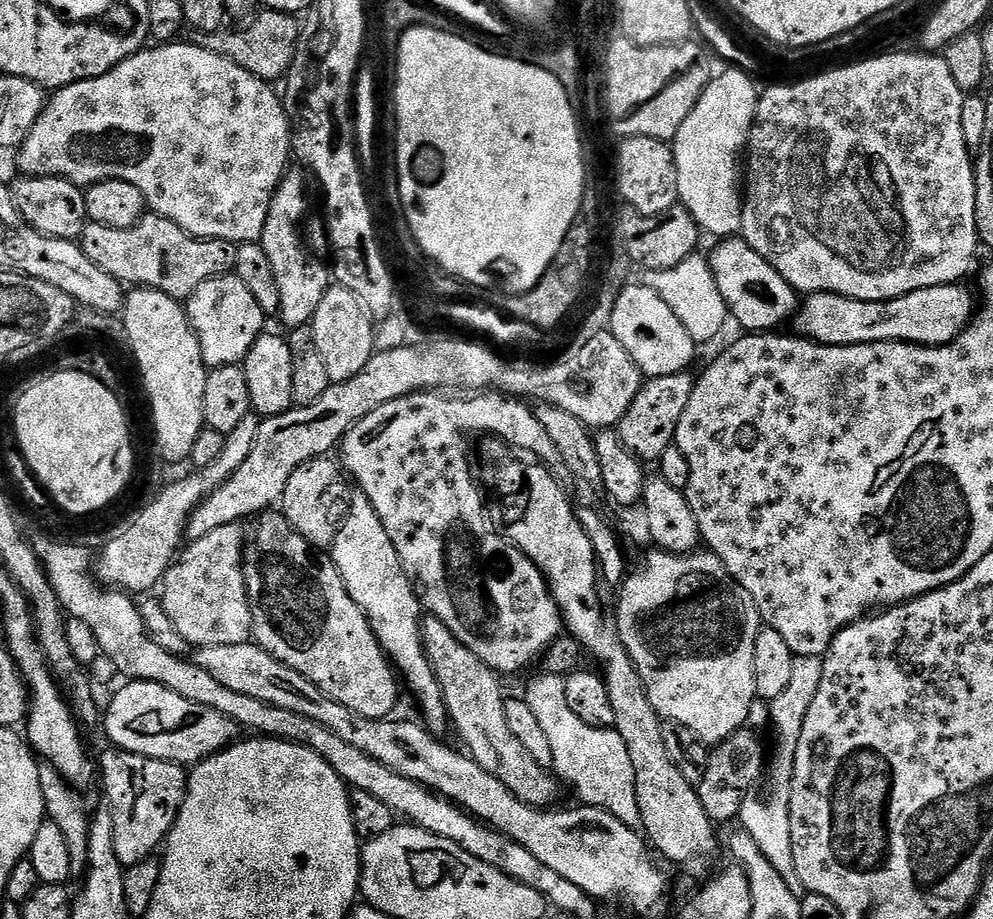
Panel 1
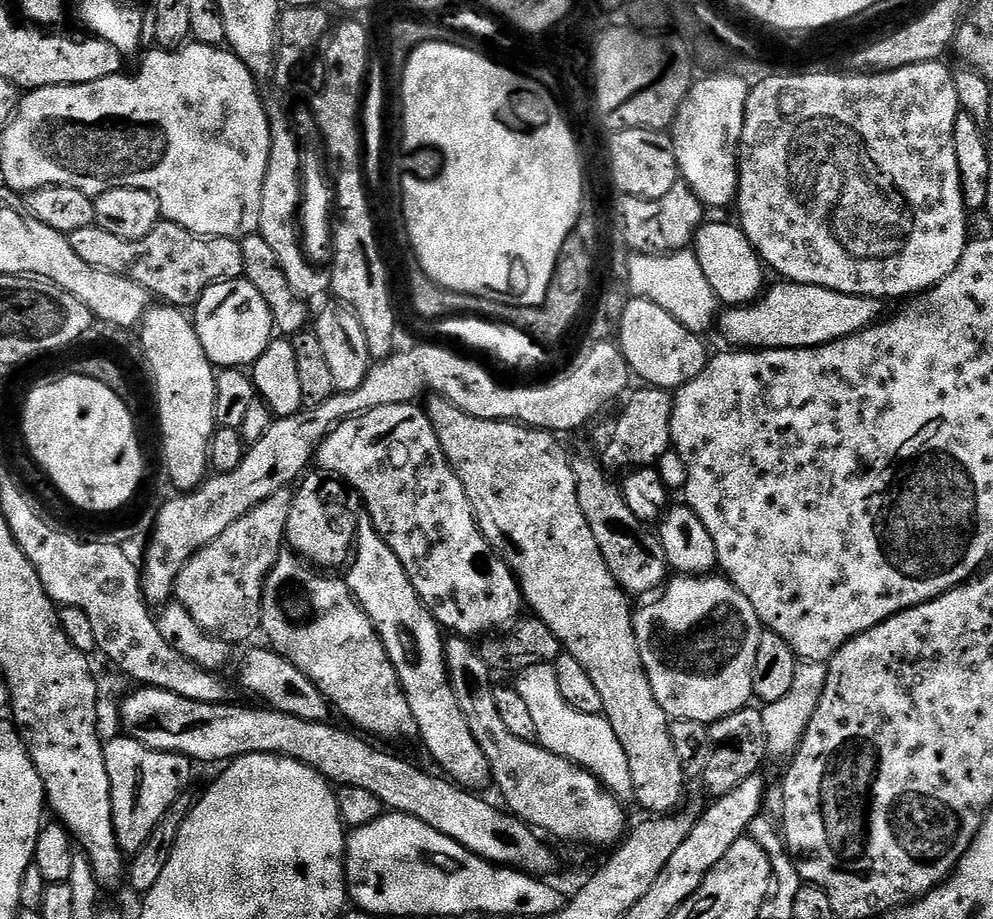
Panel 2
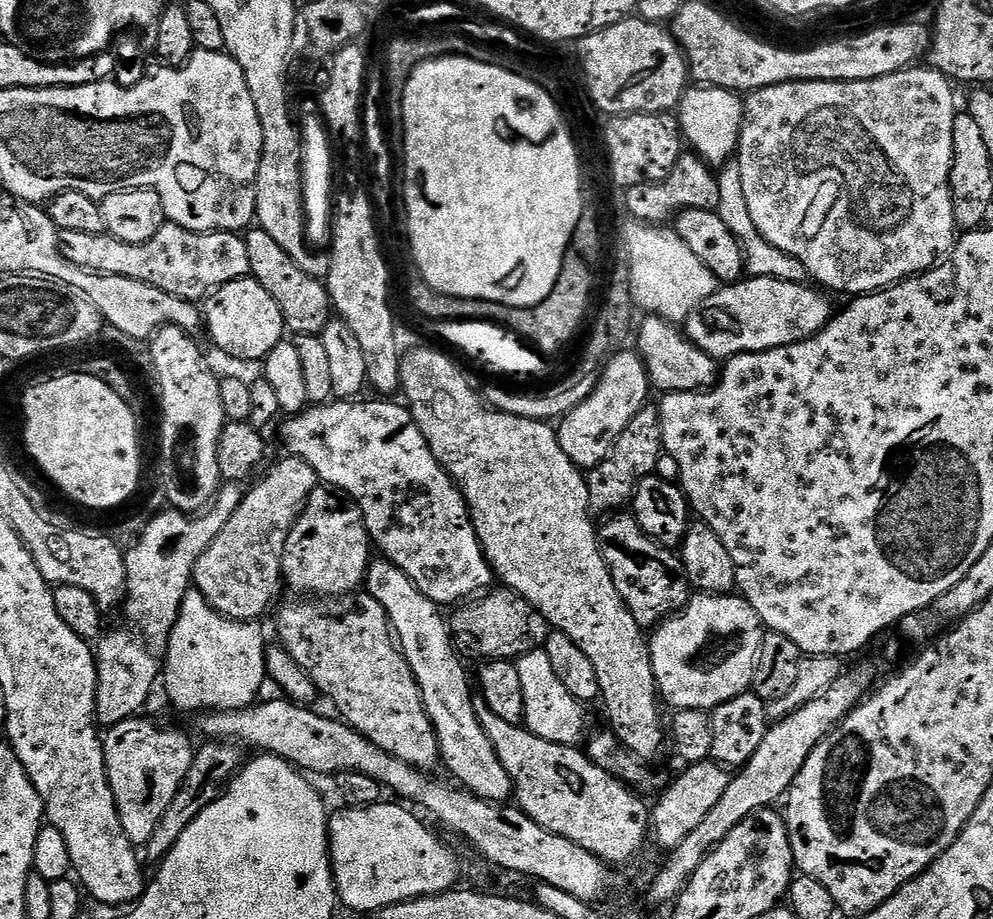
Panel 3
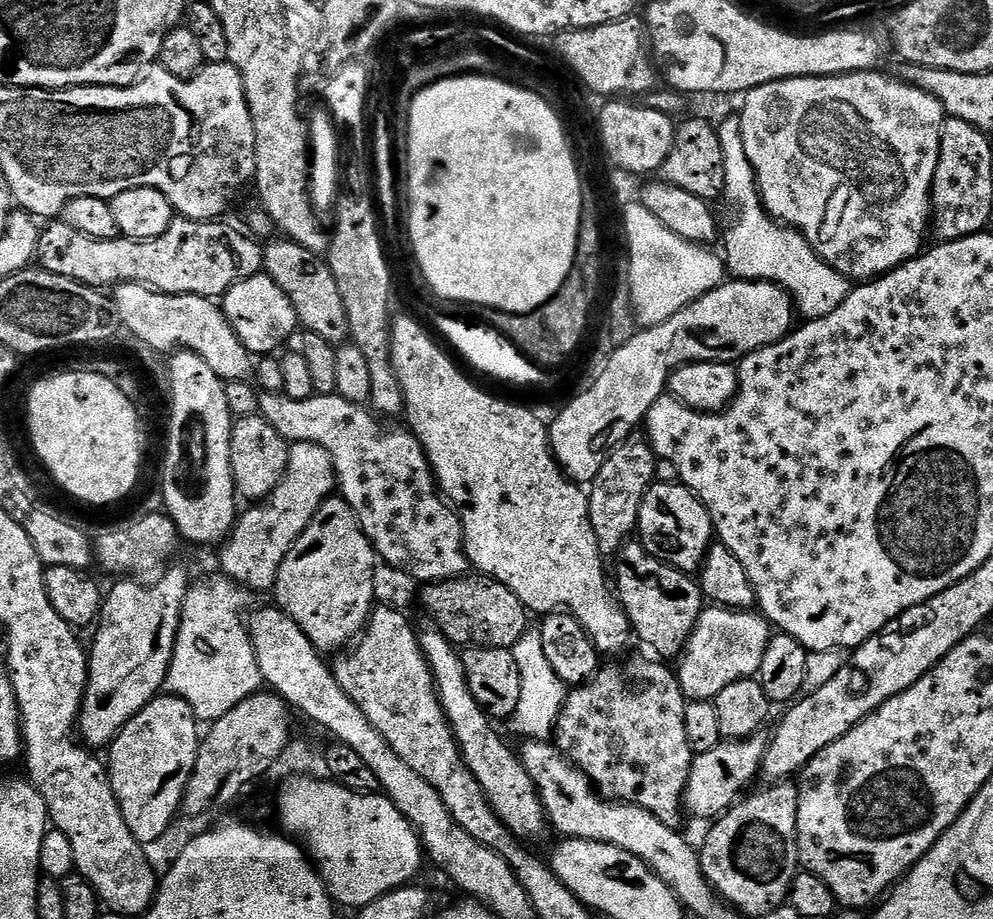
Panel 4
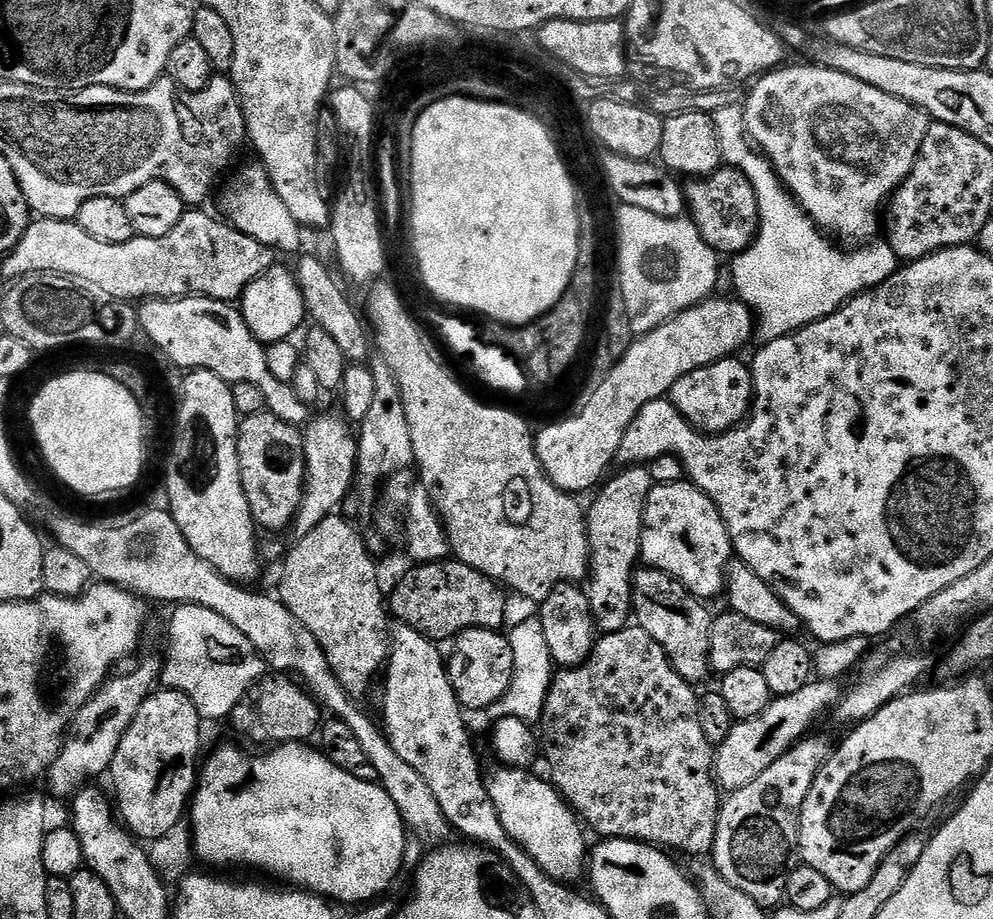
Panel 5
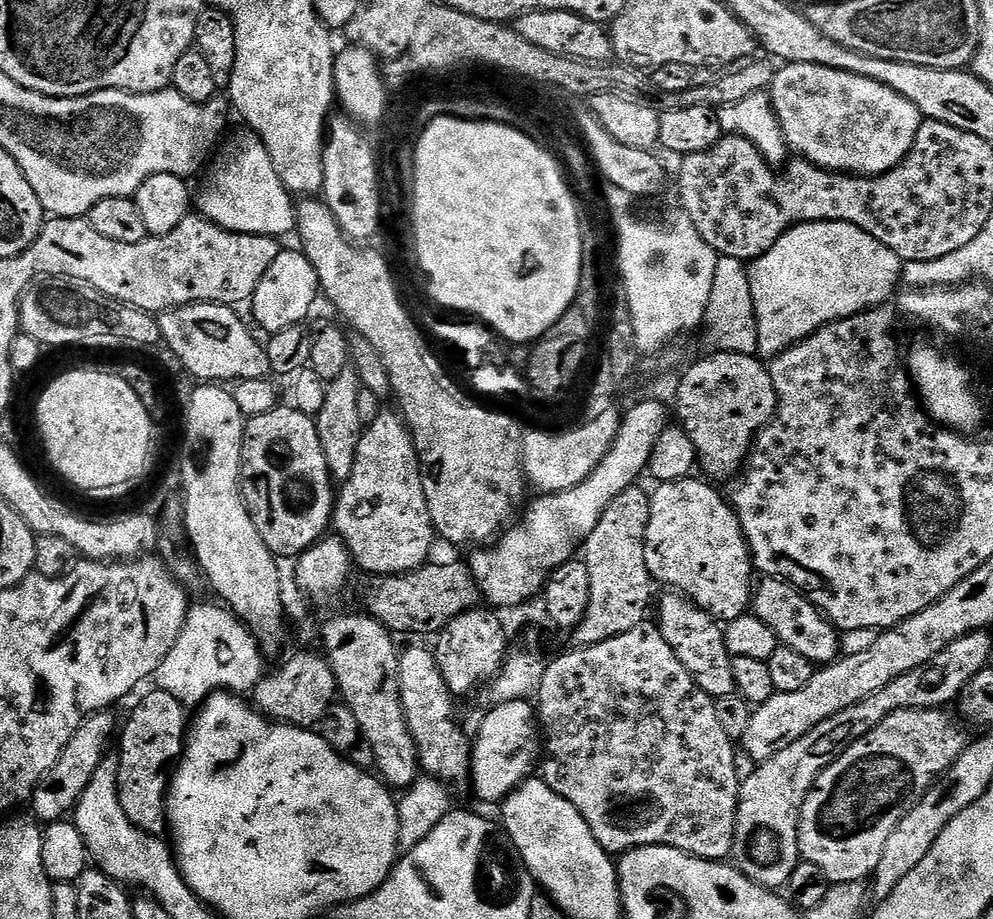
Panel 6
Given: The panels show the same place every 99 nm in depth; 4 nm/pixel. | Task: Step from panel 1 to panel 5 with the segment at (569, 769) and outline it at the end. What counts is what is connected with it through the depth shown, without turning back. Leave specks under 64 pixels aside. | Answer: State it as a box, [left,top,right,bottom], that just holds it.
[486,618,554,722]

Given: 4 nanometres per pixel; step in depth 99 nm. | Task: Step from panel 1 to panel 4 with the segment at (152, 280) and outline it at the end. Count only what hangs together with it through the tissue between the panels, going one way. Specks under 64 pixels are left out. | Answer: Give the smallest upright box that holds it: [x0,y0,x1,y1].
[38,218,264,298]

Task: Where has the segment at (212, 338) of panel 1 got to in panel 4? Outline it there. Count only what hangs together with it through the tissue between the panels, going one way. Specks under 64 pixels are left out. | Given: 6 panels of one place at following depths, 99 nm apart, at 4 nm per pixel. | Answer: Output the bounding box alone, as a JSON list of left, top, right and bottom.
[222,276,298,357]

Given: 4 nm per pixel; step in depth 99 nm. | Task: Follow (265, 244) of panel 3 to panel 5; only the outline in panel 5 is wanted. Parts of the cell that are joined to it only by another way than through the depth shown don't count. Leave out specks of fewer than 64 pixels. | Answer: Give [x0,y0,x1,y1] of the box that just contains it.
[294,255,370,363]

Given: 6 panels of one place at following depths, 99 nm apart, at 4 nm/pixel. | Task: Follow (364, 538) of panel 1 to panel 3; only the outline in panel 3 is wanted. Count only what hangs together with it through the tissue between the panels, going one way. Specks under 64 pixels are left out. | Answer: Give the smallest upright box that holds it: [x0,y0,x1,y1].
[366,558,513,805]

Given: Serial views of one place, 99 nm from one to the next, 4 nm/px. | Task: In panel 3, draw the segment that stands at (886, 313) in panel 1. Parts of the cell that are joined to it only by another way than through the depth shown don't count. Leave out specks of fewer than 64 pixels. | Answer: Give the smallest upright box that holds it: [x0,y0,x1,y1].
[682,276,834,362]

